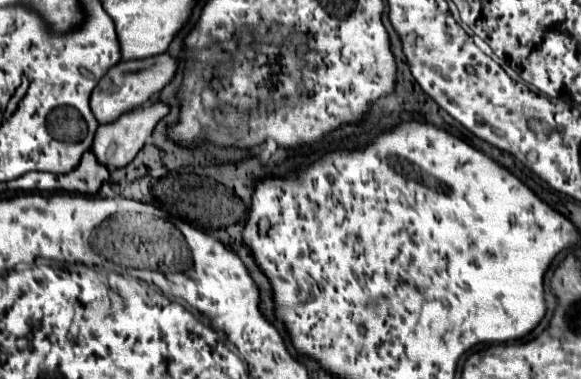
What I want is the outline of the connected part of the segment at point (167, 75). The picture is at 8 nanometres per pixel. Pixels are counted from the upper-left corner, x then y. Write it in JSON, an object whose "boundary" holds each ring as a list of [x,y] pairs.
{"boundary":[[[168,53],[154,55],[148,59],[138,61],[120,61],[116,63],[96,85],[96,89],[90,95],[90,109],[100,125],[116,121],[120,115],[128,113],[130,109],[148,103],[160,89],[174,77],[176,73],[176,59]]]}

